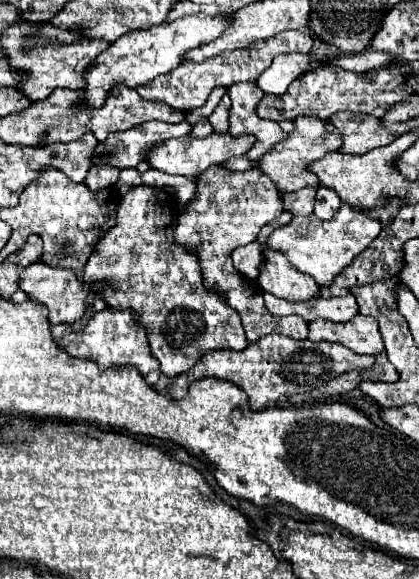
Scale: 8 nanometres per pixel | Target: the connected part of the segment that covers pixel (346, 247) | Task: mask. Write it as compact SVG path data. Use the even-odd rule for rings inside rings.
M341 202L341 208L335 212L331 220L321 220L315 214L293 216L291 222L279 226L267 236L265 242L261 242L261 250L271 248L283 252L283 256L287 256L293 268L297 268L303 274L311 274L317 284L327 286L345 266L353 262L357 254L361 254L379 236L379 232L379 220L367 216L365 210L355 210L351 208L351 204Z

